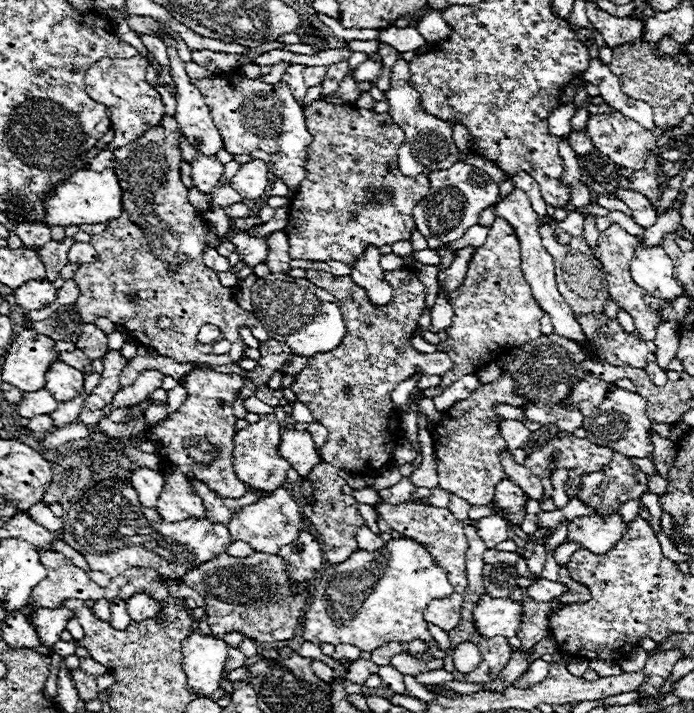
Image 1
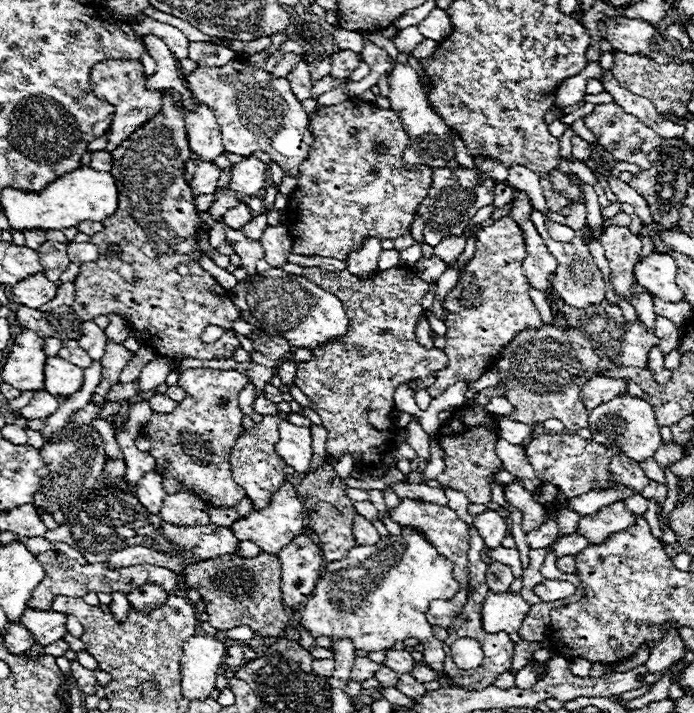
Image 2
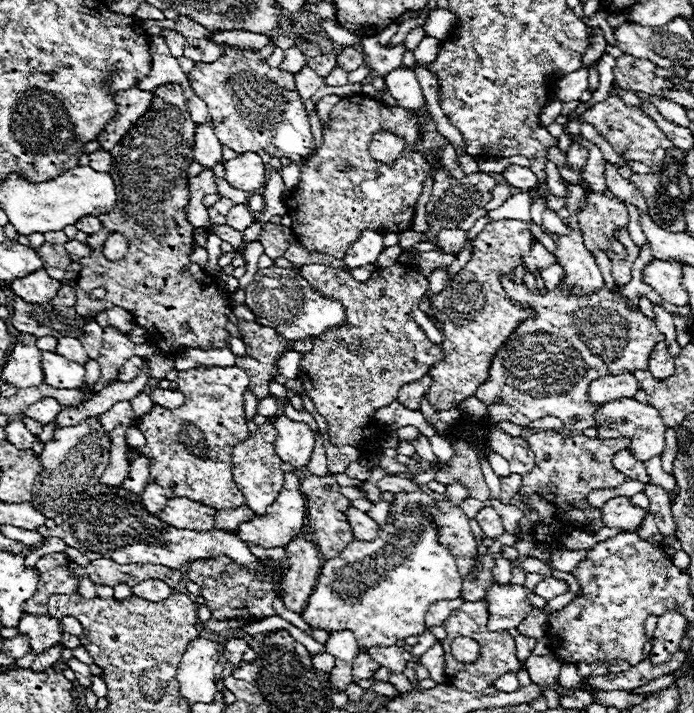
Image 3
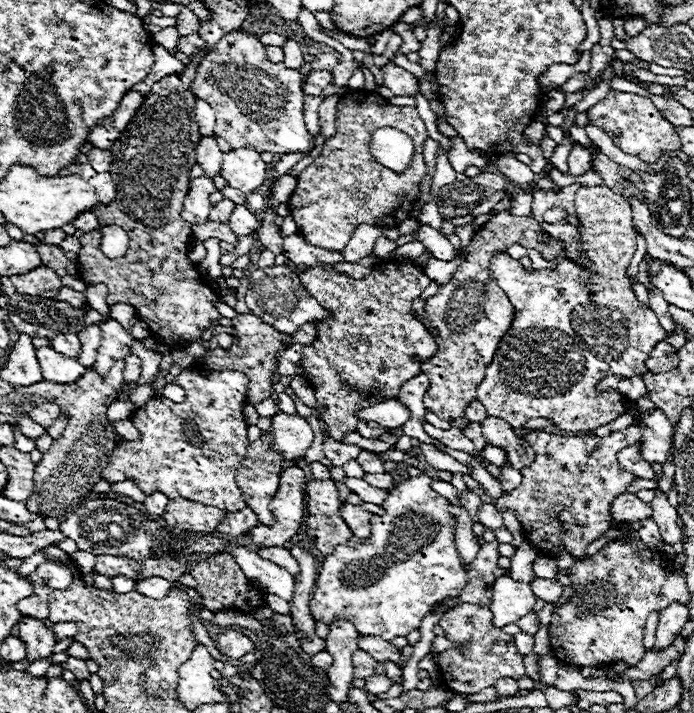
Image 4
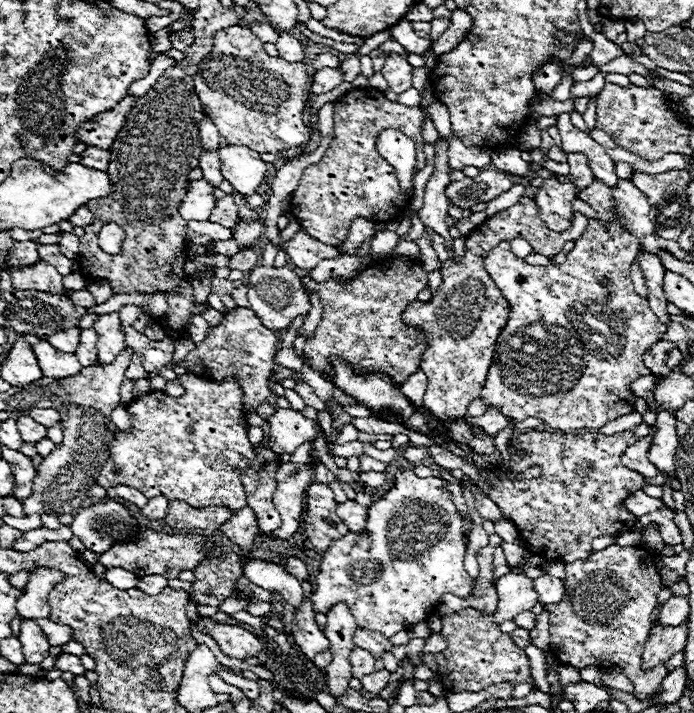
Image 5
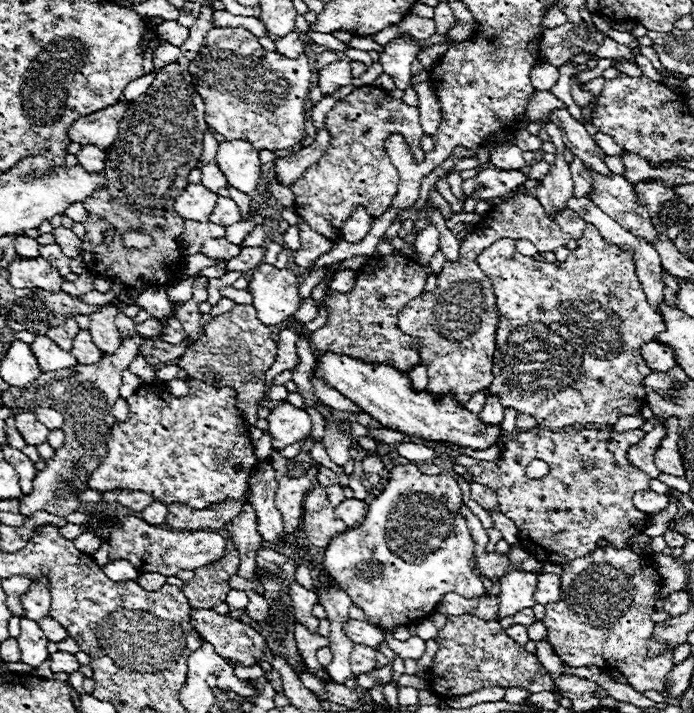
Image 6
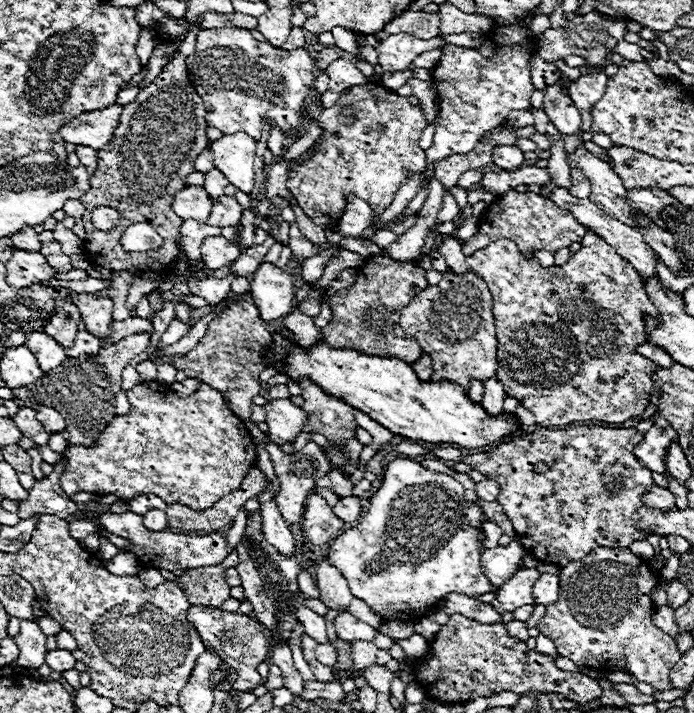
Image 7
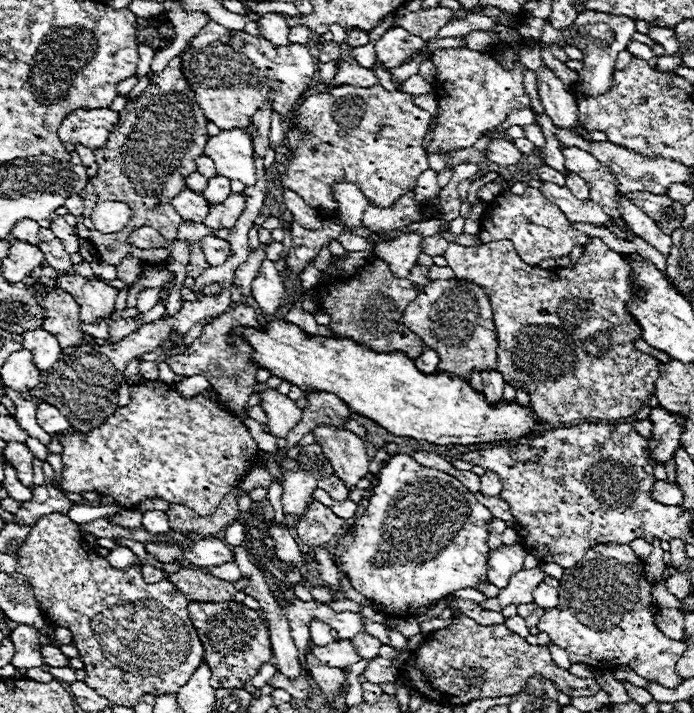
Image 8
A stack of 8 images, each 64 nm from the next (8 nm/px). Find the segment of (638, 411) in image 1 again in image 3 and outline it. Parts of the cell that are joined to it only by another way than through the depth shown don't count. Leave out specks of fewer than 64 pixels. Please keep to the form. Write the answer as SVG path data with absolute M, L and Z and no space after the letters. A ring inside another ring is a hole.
M620 398L620 400L612 400L606 402L602 408L596 410L594 414L594 422L596 422L596 430L598 430L598 438L608 440L608 438L630 438L628 450L636 456L636 460L650 460L654 456L660 456L664 452L664 430L666 426L662 424L662 418L658 416L658 410L652 408L650 404L638 402L634 398Z

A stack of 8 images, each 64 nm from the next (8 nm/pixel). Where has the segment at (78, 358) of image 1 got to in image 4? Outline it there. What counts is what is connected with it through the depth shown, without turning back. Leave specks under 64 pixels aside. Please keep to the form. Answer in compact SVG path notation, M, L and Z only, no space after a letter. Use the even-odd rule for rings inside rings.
M58 334L56 338L52 338L52 348L70 358L78 358L82 352L80 340L76 334Z

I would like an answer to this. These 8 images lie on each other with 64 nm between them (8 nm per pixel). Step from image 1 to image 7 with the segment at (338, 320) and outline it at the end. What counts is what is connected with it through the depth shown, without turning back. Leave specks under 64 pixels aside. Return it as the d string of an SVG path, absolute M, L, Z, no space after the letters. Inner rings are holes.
M270 262L260 264L250 280L250 294L262 320L278 320L294 310L292 276Z

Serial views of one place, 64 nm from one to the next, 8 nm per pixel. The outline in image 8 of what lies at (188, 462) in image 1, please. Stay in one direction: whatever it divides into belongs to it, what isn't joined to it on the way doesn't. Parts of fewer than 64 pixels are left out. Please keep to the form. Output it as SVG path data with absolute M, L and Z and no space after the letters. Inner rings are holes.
M140 382L130 386L130 404L126 408L116 408L110 420L106 420L102 428L90 432L90 436L72 432L68 436L58 434L58 438L64 446L60 486L66 494L100 492L112 496L124 508L134 508L144 498L162 498L168 504L188 506L200 516L210 516L218 502L240 484L258 458L258 446L248 428L238 416L232 416L220 402L212 400L210 392L184 398L164 382Z

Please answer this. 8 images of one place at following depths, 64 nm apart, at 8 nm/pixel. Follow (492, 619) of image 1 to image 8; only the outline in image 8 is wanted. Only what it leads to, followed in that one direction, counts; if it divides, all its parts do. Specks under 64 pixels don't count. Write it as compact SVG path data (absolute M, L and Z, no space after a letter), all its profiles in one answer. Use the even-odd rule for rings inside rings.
M530 568L530 570L520 570L516 572L508 586L500 590L500 594L496 598L488 598L488 600L480 601L482 608L490 608L490 610L498 610L502 612L508 604L514 604L514 606L520 606L520 604L530 604L534 598L532 598L532 592L534 588L542 582L546 574L540 570L540 568Z

